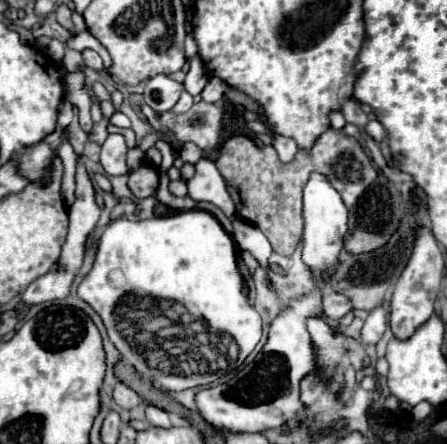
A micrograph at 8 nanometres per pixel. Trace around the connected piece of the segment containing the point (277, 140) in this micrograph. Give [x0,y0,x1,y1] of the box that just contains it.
[274,137,296,163]

